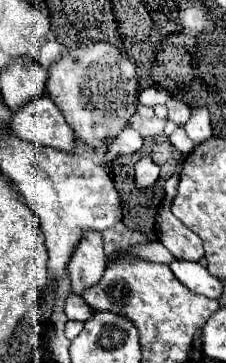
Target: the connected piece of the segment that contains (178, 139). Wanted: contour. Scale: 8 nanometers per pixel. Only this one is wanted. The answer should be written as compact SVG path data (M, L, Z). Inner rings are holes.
M178 127L178 129L170 135L170 141L172 141L172 145L174 145L178 151L182 151L182 153L186 153L186 155L196 147L196 143L186 137L186 133L184 133L182 127Z

